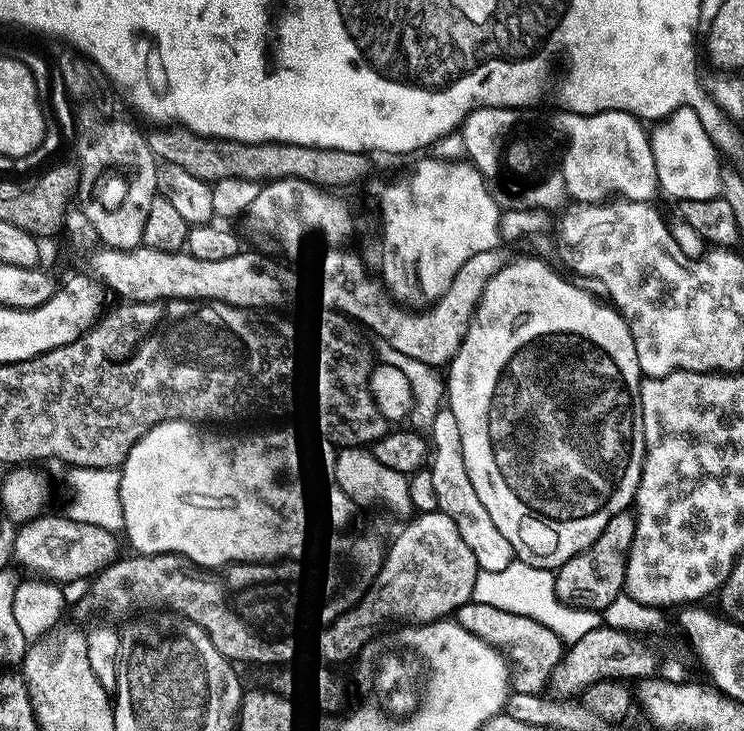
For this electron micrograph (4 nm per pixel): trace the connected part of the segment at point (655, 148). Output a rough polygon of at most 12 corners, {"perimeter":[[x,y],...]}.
{"perimeter":[[692,108],[651,129],[661,193],[712,201],[722,156]]}

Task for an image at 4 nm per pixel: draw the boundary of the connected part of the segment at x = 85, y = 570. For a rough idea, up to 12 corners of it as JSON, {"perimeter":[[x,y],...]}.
{"perimeter":[[41,514],[14,536],[15,563],[56,582],[118,556],[107,527]]}

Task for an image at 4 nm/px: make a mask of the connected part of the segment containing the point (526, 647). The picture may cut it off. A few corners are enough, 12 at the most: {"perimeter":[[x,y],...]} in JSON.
{"perimeter":[[469,602],[456,623],[516,652],[517,687],[543,693],[566,653],[542,622]]}

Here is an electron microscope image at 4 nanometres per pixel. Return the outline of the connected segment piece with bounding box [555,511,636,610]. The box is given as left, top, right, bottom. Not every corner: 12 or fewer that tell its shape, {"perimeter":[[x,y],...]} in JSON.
{"perimeter":[[619,512],[557,569],[560,599],[606,609],[625,589],[635,517]]}

